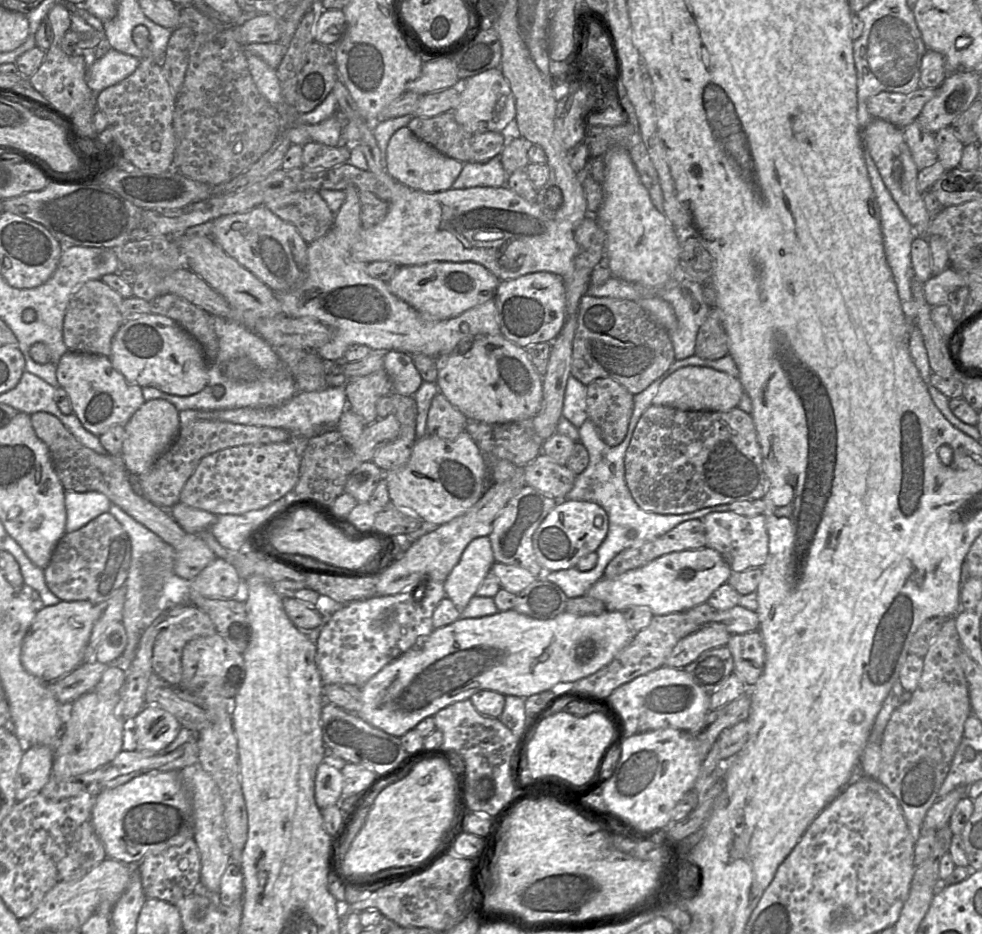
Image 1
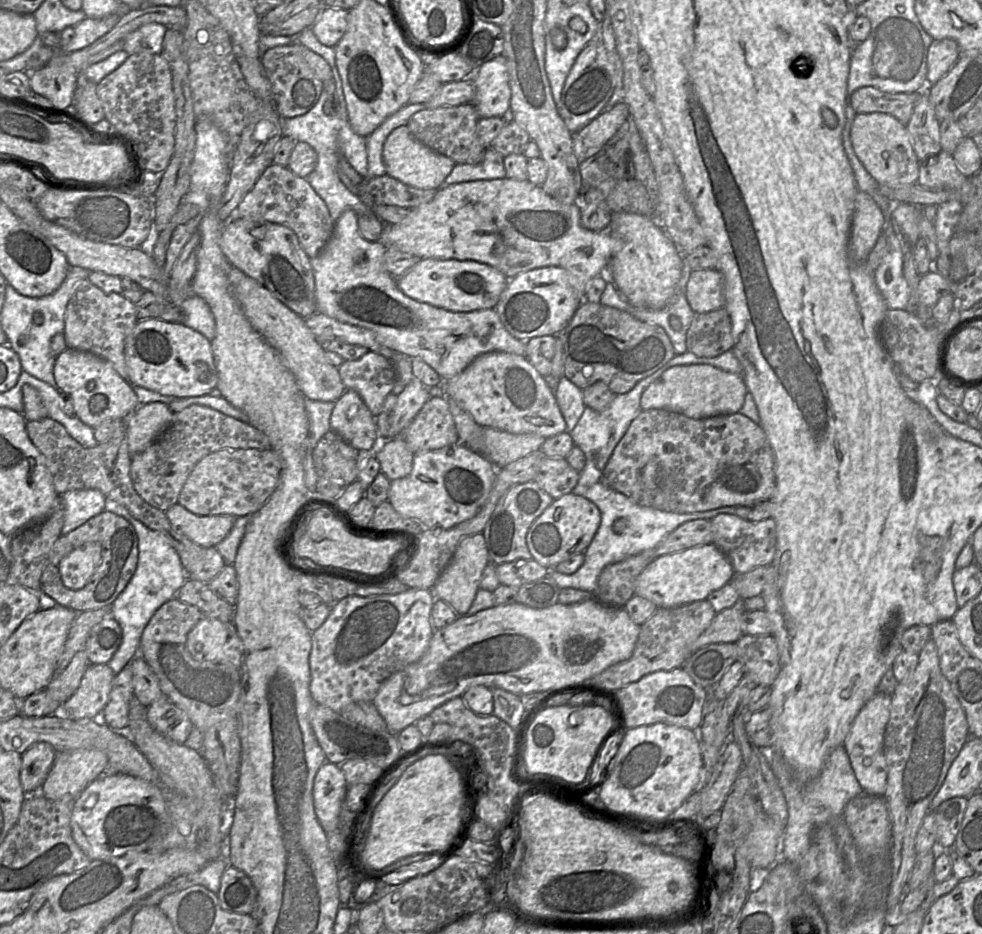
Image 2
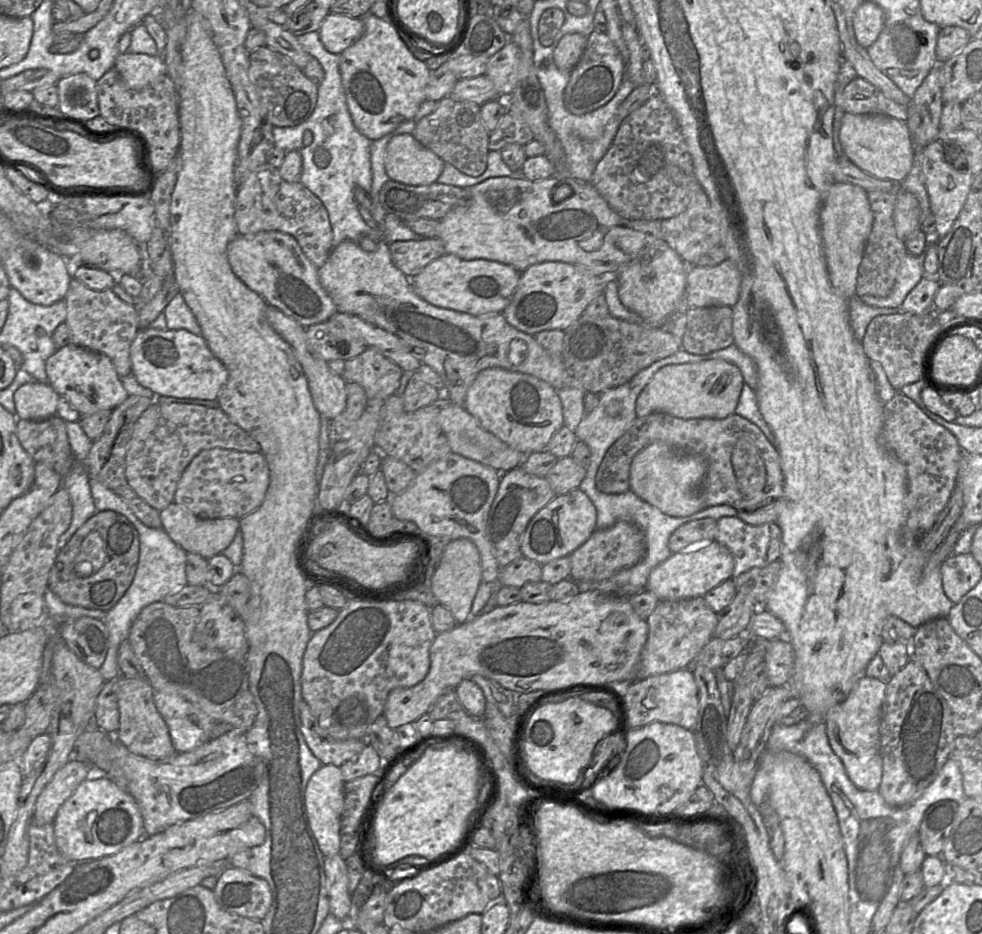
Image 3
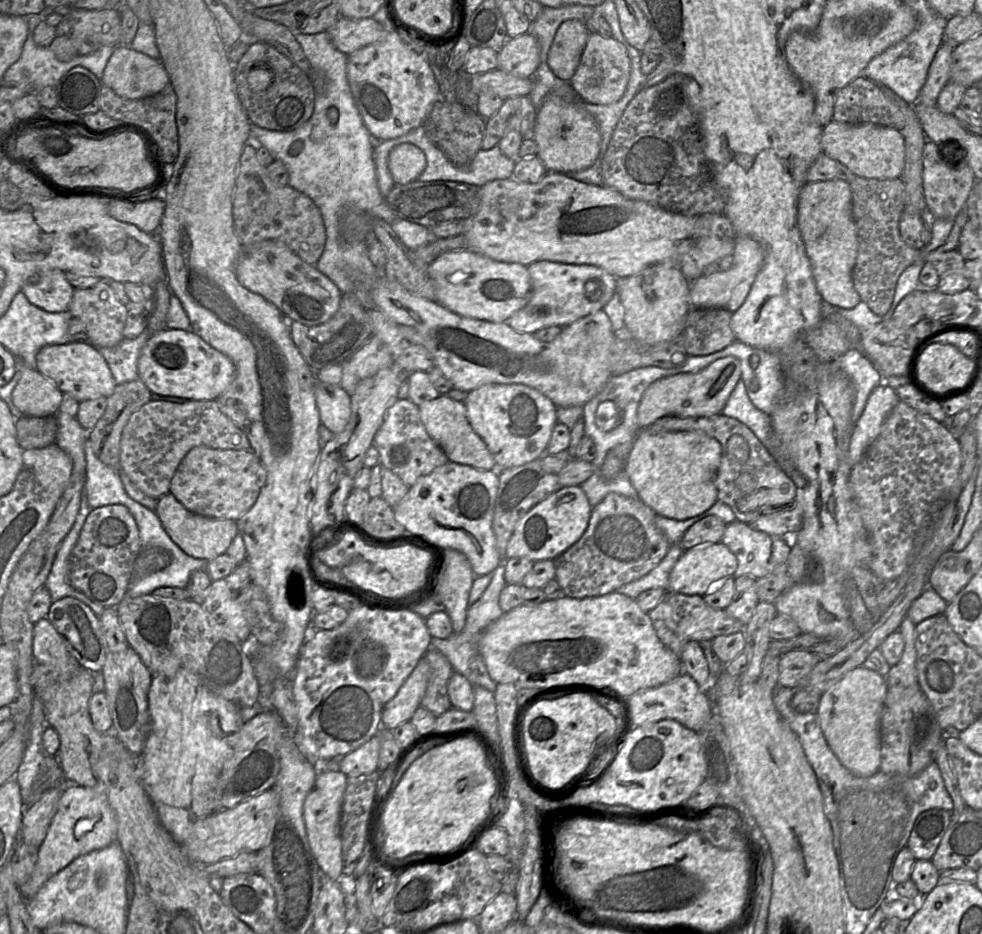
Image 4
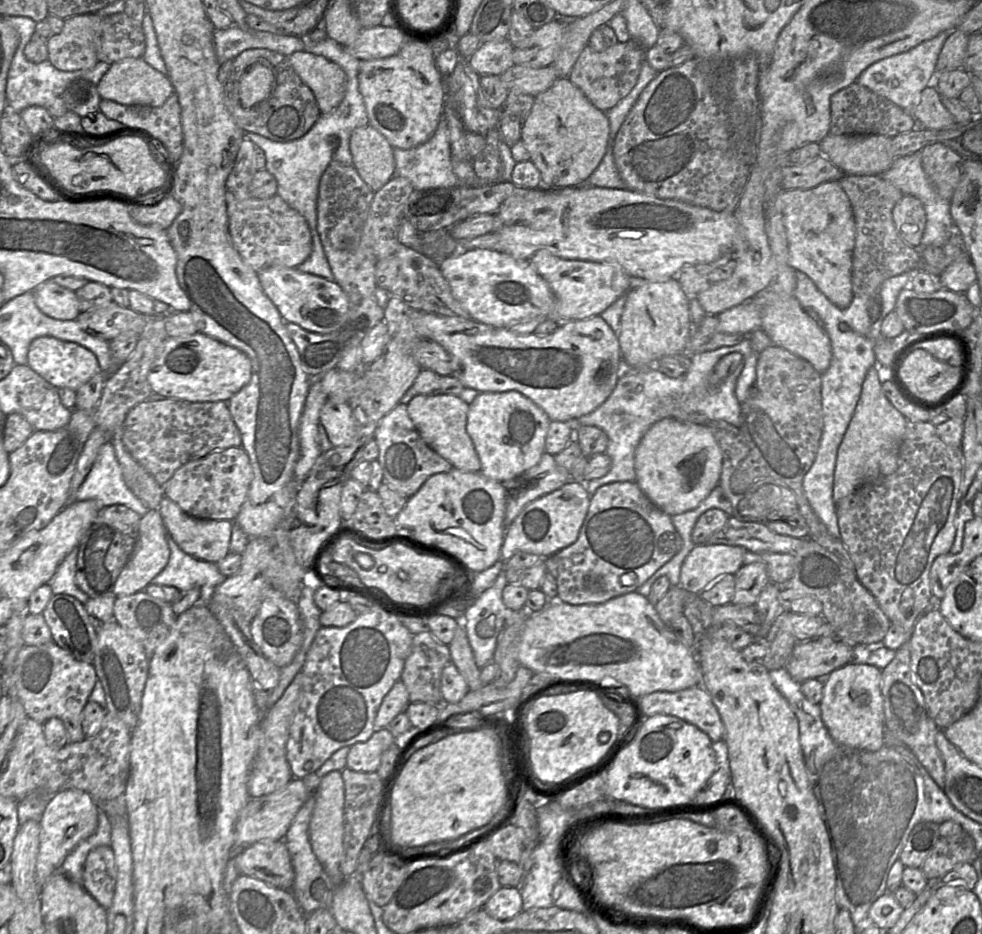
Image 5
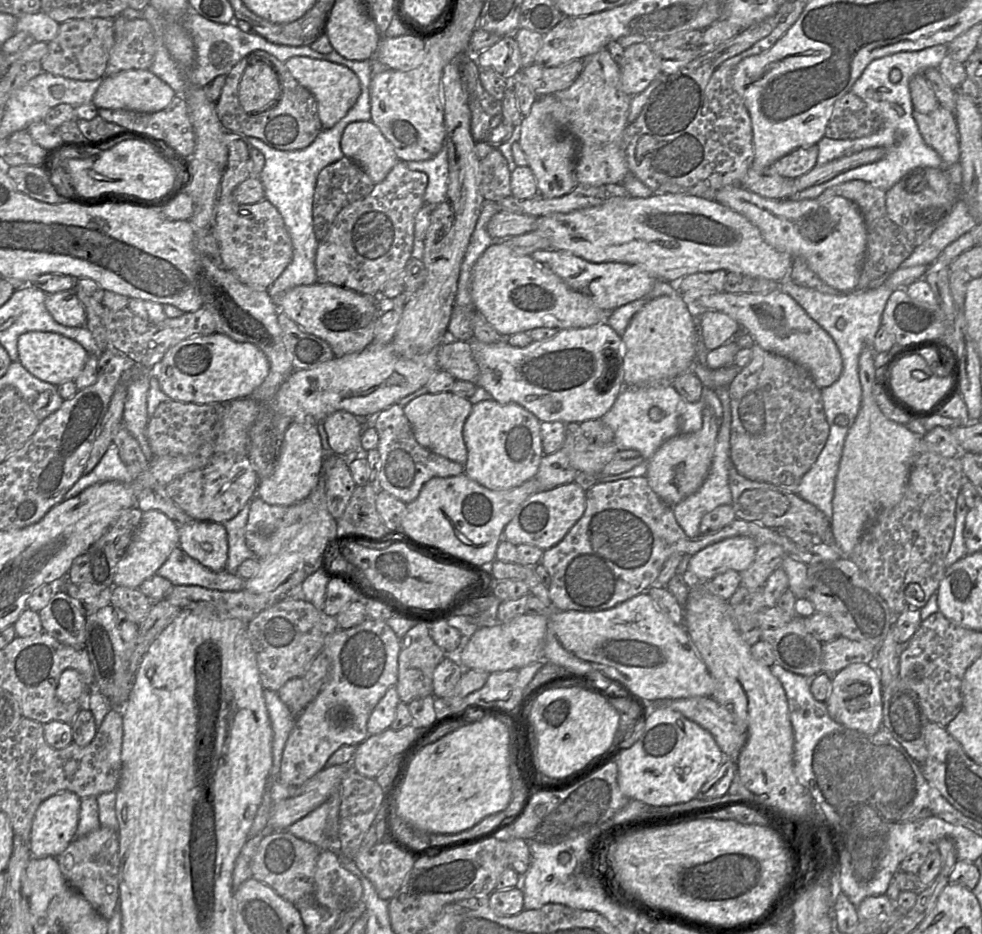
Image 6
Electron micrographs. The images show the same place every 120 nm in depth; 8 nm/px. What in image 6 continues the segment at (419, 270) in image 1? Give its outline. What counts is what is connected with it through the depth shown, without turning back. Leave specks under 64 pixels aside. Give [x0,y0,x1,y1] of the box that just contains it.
[471,242,610,336]

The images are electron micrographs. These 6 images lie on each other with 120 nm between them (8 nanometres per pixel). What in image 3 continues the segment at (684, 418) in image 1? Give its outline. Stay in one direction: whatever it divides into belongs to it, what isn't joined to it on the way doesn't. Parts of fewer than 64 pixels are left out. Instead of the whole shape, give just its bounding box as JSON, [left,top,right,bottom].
[596,413,783,511]

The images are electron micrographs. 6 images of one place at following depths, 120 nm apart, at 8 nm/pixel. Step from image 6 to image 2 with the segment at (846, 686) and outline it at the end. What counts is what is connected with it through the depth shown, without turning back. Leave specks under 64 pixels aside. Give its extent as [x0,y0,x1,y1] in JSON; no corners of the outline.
[842,692,891,796]

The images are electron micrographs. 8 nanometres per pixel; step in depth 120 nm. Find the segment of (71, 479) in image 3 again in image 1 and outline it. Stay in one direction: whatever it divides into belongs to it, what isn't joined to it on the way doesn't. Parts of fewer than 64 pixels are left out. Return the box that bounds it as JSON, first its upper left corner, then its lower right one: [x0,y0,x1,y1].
[65,491,111,533]

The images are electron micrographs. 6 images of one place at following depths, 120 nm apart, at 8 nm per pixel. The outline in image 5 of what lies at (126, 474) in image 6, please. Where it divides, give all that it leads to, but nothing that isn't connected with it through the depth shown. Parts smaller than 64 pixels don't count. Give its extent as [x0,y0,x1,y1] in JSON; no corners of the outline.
[75,442,149,517]

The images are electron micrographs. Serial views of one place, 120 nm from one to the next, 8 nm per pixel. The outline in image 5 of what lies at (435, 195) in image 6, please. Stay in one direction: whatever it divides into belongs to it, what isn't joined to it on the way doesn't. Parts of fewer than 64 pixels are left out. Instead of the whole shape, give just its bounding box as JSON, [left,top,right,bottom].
[395,117,460,189]

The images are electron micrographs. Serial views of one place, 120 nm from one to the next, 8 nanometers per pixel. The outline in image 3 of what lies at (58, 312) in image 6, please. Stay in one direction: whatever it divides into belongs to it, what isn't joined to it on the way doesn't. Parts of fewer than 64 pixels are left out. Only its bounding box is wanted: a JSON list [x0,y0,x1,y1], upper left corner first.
[1,240,72,306]

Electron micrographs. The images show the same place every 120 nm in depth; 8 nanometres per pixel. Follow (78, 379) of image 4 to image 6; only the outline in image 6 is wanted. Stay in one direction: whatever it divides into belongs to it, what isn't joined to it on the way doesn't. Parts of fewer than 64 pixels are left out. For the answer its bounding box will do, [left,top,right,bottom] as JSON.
[18,331,89,386]

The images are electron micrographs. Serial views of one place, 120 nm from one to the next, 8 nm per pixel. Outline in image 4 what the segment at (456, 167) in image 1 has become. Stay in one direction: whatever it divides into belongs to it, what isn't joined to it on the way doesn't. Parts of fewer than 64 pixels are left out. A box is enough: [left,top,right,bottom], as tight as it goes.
[388,143,426,184]

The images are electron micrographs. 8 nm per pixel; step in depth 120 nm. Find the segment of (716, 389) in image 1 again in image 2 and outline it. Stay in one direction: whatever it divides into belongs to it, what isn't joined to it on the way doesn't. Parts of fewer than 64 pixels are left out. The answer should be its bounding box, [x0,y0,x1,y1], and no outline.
[641,364,747,419]

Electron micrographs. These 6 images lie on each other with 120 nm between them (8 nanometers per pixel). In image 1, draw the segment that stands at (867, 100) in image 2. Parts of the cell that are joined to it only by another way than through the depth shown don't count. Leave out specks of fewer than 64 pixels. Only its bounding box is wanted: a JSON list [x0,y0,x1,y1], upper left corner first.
[867,88,938,128]

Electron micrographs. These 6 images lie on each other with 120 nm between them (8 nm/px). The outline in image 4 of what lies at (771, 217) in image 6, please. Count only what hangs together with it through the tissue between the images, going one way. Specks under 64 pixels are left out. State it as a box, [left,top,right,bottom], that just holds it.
[797,180,861,309]

